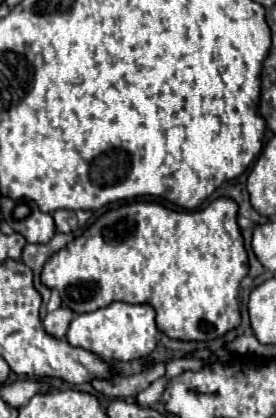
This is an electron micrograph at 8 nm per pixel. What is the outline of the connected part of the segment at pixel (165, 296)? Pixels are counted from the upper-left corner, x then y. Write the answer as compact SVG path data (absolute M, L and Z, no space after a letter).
M215 199L199 211L173 211L159 203L127 203L103 213L85 233L51 255L41 271L41 283L57 289L65 307L87 313L115 301L149 303L157 311L157 327L171 339L211 341L241 323L239 283L247 275L247 251L237 227L237 203Z

